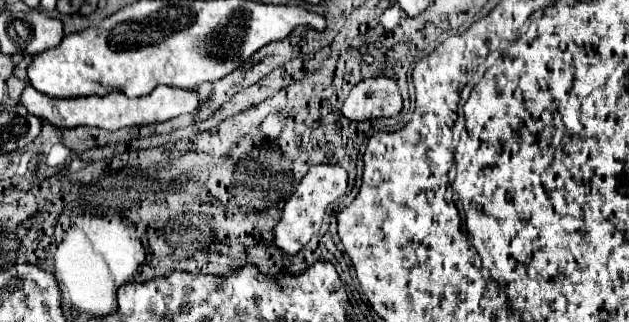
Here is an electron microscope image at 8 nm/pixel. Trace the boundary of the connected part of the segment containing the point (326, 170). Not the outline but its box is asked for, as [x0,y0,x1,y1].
[275,165,349,255]

